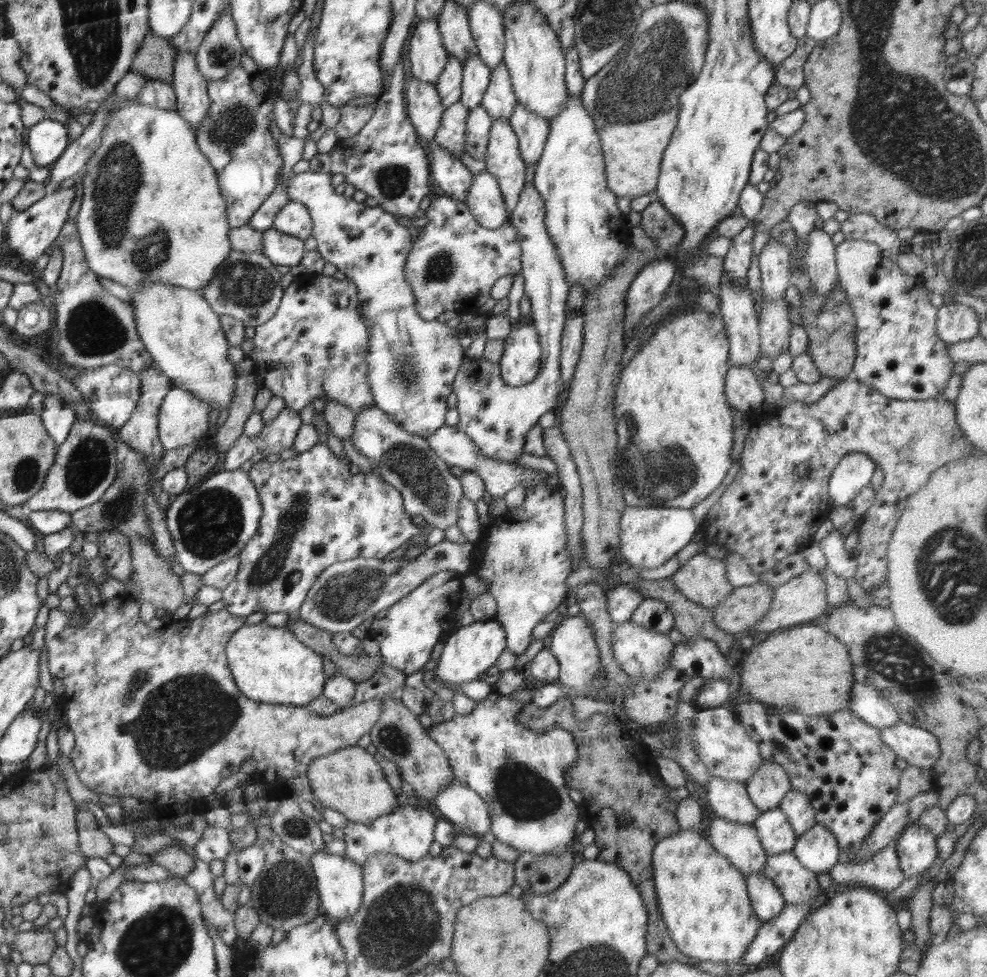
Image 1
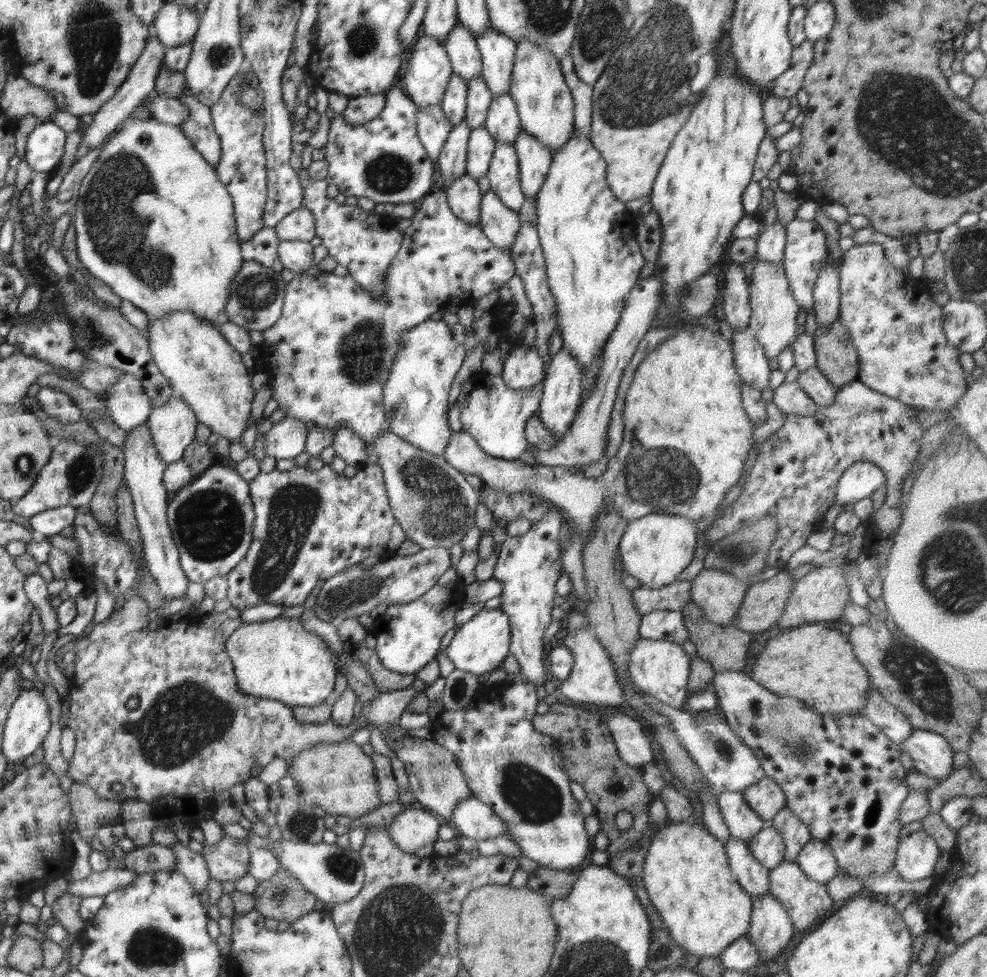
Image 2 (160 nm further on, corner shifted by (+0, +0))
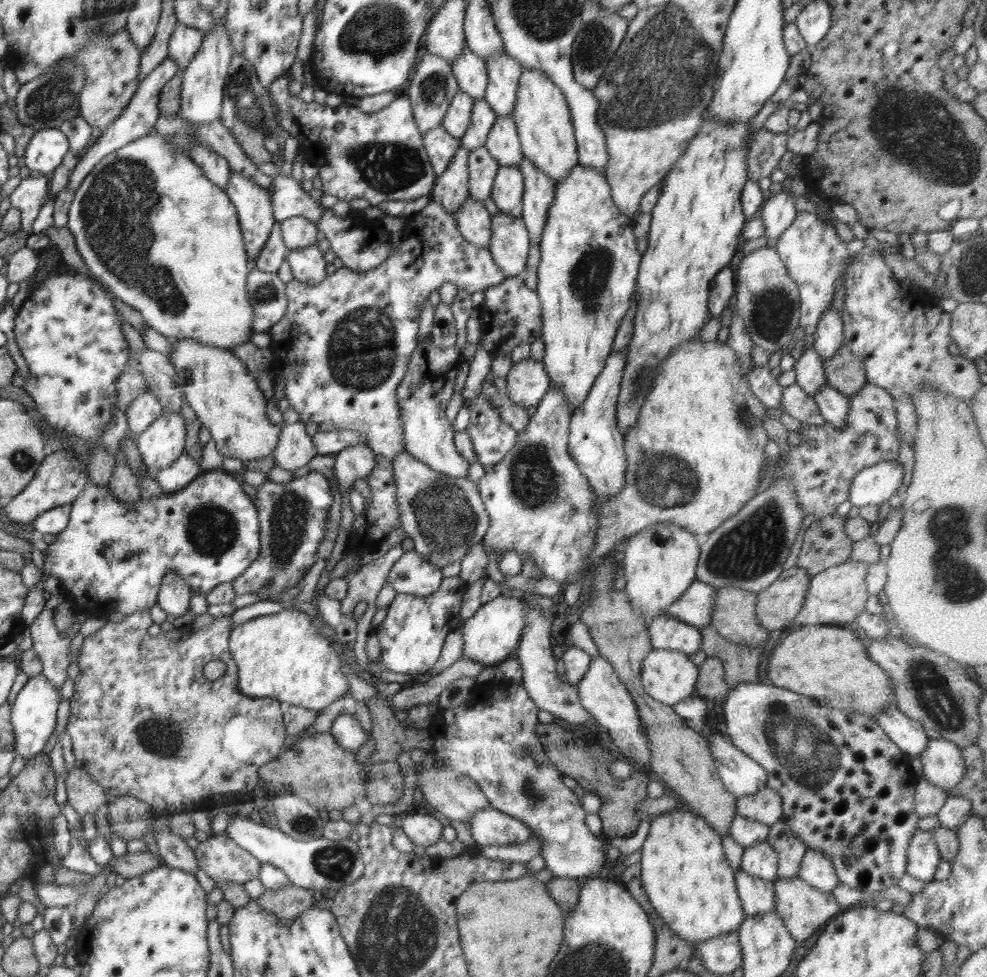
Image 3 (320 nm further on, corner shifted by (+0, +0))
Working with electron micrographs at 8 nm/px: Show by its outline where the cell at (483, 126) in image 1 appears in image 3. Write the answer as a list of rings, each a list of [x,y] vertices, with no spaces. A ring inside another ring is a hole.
[[[485,146],[470,152],[467,159],[469,196],[484,203],[486,198],[491,196],[493,182],[500,164]]]

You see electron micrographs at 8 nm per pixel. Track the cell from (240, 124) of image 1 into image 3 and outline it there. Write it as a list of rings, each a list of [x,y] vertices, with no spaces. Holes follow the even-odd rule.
[[[242,172],[230,173],[225,193],[236,207],[246,254],[253,267],[276,223],[271,198],[251,178],[244,178]]]

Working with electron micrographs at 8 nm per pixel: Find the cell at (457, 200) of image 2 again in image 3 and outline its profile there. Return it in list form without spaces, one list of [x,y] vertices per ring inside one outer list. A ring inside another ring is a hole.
[[[469,196],[458,209],[455,219],[458,232],[478,248],[488,248],[492,238],[491,215],[484,203]]]

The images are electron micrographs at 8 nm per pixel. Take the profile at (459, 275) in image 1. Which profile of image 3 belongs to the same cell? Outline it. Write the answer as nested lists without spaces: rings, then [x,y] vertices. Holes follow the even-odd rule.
[[[430,198],[430,202],[426,207],[415,216],[416,222],[414,224],[422,224],[422,230],[408,238],[408,240],[402,239],[402,244],[398,247],[390,258],[386,258],[382,264],[379,264],[376,268],[373,268],[368,272],[356,272],[349,268],[342,267],[336,269],[333,274],[326,275],[326,278],[318,284],[304,284],[299,280],[291,280],[285,283],[285,291],[288,299],[287,309],[285,315],[269,329],[269,335],[272,338],[272,354],[273,354],[273,372],[275,378],[279,379],[284,376],[286,378],[286,397],[290,402],[289,408],[294,408],[299,414],[300,422],[304,424],[316,423],[320,430],[332,431],[339,429],[347,429],[355,431],[358,435],[364,436],[366,445],[371,449],[371,453],[374,455],[381,455],[385,459],[396,459],[396,455],[400,455],[404,448],[404,432],[402,430],[402,422],[400,422],[400,412],[398,408],[398,399],[396,398],[396,389],[404,378],[407,371],[408,363],[410,362],[412,353],[418,345],[417,332],[419,331],[418,319],[423,304],[428,300],[430,292],[439,289],[444,282],[452,282],[456,286],[465,292],[466,294],[473,294],[474,292],[483,291],[492,285],[500,284],[506,275],[501,272],[498,265],[494,262],[491,252],[488,248],[478,248],[477,244],[468,242],[457,229],[457,221],[452,213],[446,213],[444,207],[440,203],[436,204],[433,199]]]

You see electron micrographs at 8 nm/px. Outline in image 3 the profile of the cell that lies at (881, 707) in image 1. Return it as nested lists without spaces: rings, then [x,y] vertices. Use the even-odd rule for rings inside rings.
[[[895,704],[876,714],[876,722],[896,746],[910,757],[919,757],[930,739],[924,727],[900,712]]]

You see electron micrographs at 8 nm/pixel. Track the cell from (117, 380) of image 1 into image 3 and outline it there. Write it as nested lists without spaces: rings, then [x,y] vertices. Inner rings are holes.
[[[147,390],[135,398],[126,409],[127,432],[132,436],[140,435],[162,417],[162,412],[162,405],[156,395]]]

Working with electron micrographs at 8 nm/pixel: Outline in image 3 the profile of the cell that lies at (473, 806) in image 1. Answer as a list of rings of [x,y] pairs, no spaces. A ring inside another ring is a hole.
[[[491,806],[479,810],[468,823],[479,847],[524,844],[533,838],[532,829],[524,821]]]

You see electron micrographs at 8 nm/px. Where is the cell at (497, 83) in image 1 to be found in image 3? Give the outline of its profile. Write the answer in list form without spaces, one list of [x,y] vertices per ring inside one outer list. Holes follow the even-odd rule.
[[[512,114],[497,117],[488,133],[485,147],[501,166],[521,165],[524,156]]]

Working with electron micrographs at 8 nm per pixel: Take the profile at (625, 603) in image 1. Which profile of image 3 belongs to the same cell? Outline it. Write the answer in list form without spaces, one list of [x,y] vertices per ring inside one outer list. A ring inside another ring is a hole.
[[[696,580],[674,604],[671,604],[667,614],[697,629],[706,628],[713,622],[716,591],[713,586]]]

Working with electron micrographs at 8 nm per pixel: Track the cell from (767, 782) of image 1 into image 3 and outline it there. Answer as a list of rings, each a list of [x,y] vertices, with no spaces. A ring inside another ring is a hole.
[[[770,787],[761,788],[756,794],[737,799],[737,814],[750,820],[757,820],[769,827],[781,820],[783,800]]]

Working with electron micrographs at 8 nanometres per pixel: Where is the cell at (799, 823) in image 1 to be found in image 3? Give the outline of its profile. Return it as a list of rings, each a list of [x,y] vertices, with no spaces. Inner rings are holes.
[[[784,821],[775,822],[770,828],[766,841],[774,847],[778,855],[777,878],[794,878],[808,848],[789,831]]]

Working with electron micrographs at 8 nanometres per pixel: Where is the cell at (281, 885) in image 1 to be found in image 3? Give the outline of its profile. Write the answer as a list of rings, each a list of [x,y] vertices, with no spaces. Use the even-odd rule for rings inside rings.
[[[289,883],[276,890],[265,889],[260,898],[255,899],[258,905],[277,919],[296,919],[302,912],[313,907],[315,902],[312,889],[305,889]]]

